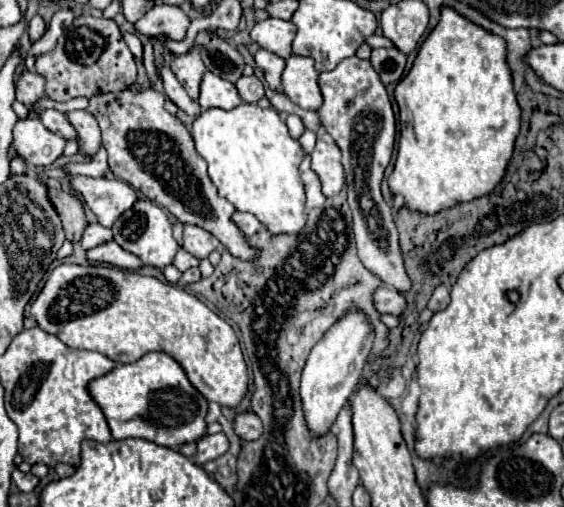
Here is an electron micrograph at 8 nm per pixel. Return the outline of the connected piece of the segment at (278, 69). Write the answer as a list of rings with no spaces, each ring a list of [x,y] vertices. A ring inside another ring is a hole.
[[[260,49],[260,51],[254,55],[254,59],[256,59],[256,65],[264,71],[264,79],[266,79],[266,83],[270,85],[270,89],[280,91],[280,75],[282,75],[282,71],[284,71],[286,61],[284,61],[282,57],[276,57],[274,53],[270,53],[270,51],[266,51],[266,49]]]

